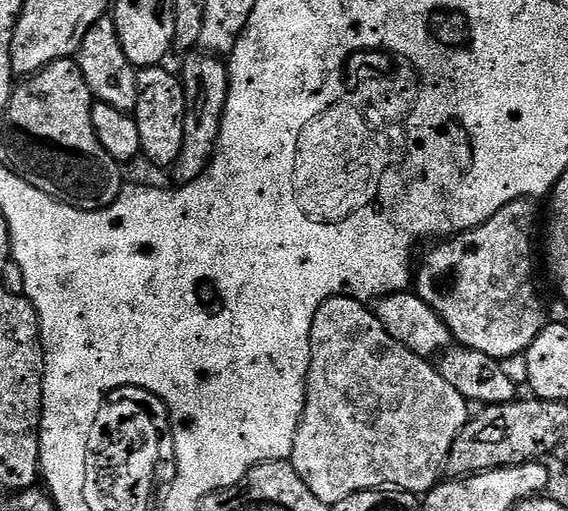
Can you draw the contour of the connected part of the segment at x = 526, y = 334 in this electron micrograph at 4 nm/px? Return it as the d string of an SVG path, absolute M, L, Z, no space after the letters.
M532 199L506 203L506 207L502 207L502 211L498 211L498 215L490 215L490 219L486 219L486 223L482 223L465 233L457 233L455 237L449 237L433 244L436 246L425 255L424 262L421 265L419 262L414 273L414 291L437 313L442 319L442 323L446 323L446 327L452 333L453 338L463 348L482 351L482 355L490 355L498 362L502 362L510 356L527 354L530 343L534 343L534 339L538 339L538 335L550 321L547 311L544 310L544 301L540 298L539 291L536 290L536 261L532 258L532 236L536 233L536 205L537 202Z

